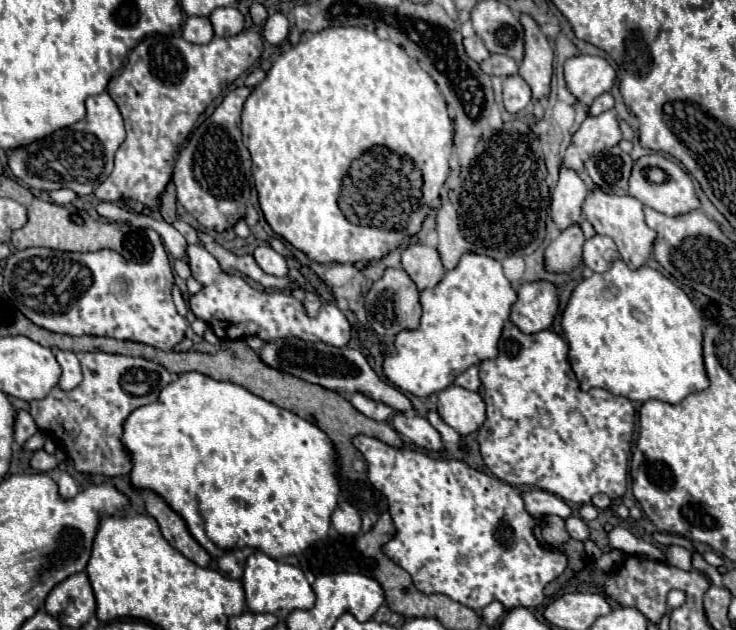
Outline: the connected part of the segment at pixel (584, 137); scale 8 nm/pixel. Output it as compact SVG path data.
M603 112L601 116L587 116L579 132L571 138L563 164L579 172L583 168L583 160L587 160L591 152L617 146L619 142L621 142L621 128L619 118L613 112Z

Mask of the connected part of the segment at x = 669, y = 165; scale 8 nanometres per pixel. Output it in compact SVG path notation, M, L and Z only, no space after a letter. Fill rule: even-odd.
M653 154L653 156L643 156L635 162L635 168L631 172L631 180L629 180L629 194L633 198L637 198L639 202L643 202L645 206L651 206L655 208L657 212L663 212L667 216L683 216L691 210L697 210L701 208L701 202L697 198L697 192L695 192L695 186L693 186L693 180L689 178L689 174L671 158L665 158L661 154ZM649 168L661 168L665 174L667 174L667 180L661 182L661 184L653 184L649 178L647 178L647 170Z

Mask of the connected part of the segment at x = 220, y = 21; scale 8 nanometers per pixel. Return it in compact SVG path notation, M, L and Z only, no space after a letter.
M235 6L227 8L217 8L209 14L209 20L213 24L213 30L217 36L235 36L245 28L243 16Z

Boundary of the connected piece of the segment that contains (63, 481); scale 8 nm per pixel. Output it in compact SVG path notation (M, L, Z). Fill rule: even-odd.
M61 472L61 478L59 478L59 492L63 498L73 498L77 492L79 492L79 486L75 484L75 480L67 474L67 472Z

